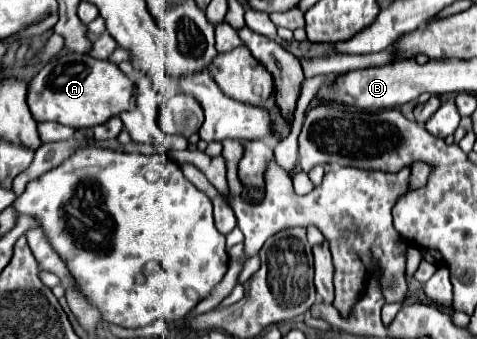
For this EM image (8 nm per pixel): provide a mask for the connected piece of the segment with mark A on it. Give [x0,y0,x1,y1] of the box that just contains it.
[27,53,133,129]

